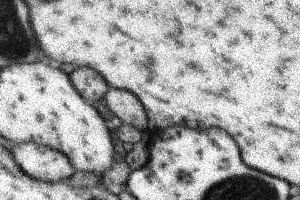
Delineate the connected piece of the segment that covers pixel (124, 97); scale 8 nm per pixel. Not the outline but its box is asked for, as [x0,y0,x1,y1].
[107,89,146,130]

